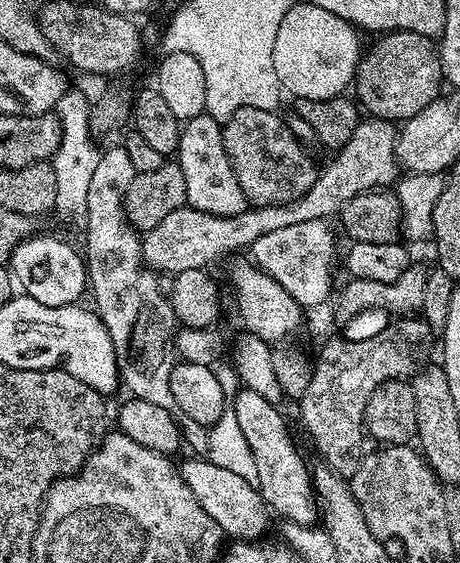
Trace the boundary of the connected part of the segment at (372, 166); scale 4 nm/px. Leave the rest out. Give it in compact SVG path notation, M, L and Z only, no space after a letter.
M359 120L356 131L352 131L352 139L348 139L348 143L344 143L344 147L331 156L334 158L327 163L326 169L324 165L310 190L290 205L248 207L240 215L231 217L208 215L189 207L171 211L142 237L143 262L162 275L175 275L193 268L205 270L213 261L237 249L249 250L256 239L272 231L280 231L280 227L337 218L342 212L342 204L348 199L356 199L356 195L361 193L385 190L399 180L398 132L393 121Z

